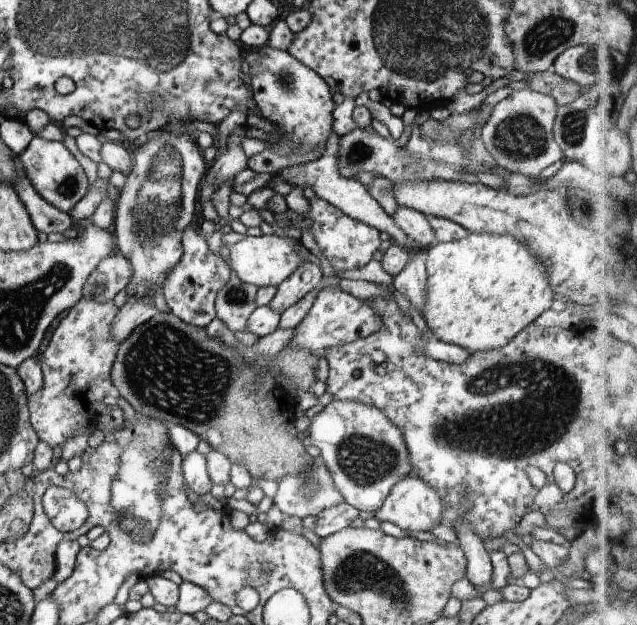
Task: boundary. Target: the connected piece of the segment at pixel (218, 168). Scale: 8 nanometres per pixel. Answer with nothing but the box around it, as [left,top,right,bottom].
[204,125,247,187]

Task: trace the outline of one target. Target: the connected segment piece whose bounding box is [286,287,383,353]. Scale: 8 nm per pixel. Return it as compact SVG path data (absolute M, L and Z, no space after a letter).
M340 287L322 290L314 299L307 316L295 328L293 337L287 342L293 349L308 349L316 353L317 350L335 347L338 344L354 342L356 338L363 339L382 328L382 319L378 313L364 300L359 300Z

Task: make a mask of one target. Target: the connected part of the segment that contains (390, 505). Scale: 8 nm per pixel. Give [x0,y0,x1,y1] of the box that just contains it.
[374,473,443,531]

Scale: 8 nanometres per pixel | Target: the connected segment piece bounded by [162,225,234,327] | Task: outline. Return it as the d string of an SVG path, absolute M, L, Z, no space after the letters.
M188 225L183 230L181 246L184 254L165 276L163 294L170 312L191 325L206 327L211 320L217 318L215 302L218 291L231 279L234 272L220 255L212 253L204 235L198 234L194 226Z

